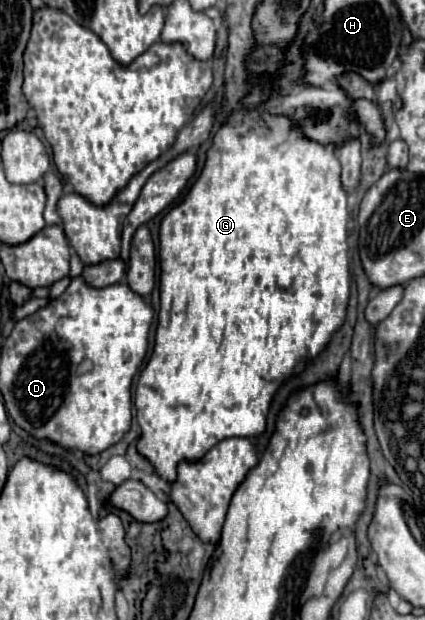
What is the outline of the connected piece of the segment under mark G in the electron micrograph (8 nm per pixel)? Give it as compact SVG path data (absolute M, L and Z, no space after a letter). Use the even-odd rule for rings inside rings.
M237 111L231 115L229 123L223 125L217 133L215 133L215 141L213 147L207 151L207 163L199 175L199 179L195 181L195 185L189 189L189 195L183 199L183 203L179 203L177 207L173 207L161 221L161 235L159 235L159 263L161 263L161 277L159 277L159 287L161 287L161 311L159 311L159 323L157 323L157 335L155 335L155 347L153 353L145 365L145 369L141 371L141 377L137 381L137 391L135 391L135 409L137 409L137 421L141 427L141 437L137 441L137 451L139 455L143 455L155 469L155 473L165 479L167 483L173 483L177 479L177 465L181 461L187 463L197 463L213 445L217 445L219 441L227 439L227 437L257 437L261 433L265 433L267 429L267 415L269 415L269 407L271 407L271 399L275 395L275 391L287 381L291 379L291 375L297 375L299 371L303 371L303 365L307 359L315 359L319 357L327 345L333 339L333 333L339 331L343 327L345 321L345 311L347 311L347 301L349 301L349 267L347 267L347 219L349 219L349 211L347 211L347 195L341 189L341 165L335 157L335 149L333 147L323 147L315 141L303 139L301 131L287 119L287 117L273 117L269 113L261 113L259 117L247 115L243 111Z

